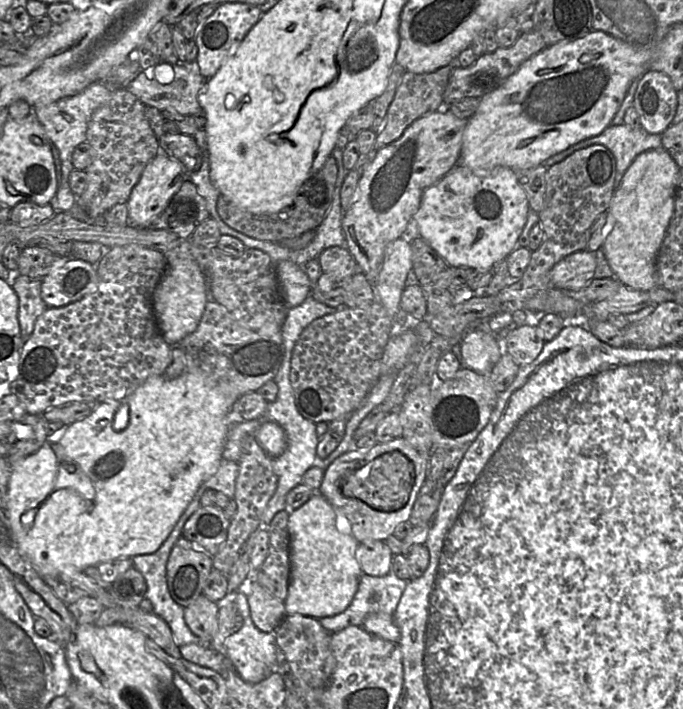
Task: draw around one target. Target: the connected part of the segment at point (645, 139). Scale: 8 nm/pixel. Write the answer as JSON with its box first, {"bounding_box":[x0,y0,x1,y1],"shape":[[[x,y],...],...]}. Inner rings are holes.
{"bounding_box":[541,124,662,190],"shape":[[[611,124],[601,134],[570,146],[566,150],[551,156],[541,165],[548,169],[564,160],[574,151],[593,144],[601,144],[607,147],[614,155],[616,159],[614,189],[616,190],[620,186],[626,170],[639,154],[662,148],[662,136],[660,134],[650,134],[642,127]]]}

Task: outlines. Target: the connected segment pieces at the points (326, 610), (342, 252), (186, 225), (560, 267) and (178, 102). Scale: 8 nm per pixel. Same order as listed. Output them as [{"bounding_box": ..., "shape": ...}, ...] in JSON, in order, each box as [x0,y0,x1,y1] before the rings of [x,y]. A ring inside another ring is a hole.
[{"bounding_box":[284,492,363,619],"shape":[[[319,492],[314,493],[304,505],[290,514],[288,520],[290,535],[290,580],[288,595],[284,602],[286,615],[300,614],[321,619],[342,613],[352,602],[363,575],[355,556],[359,543],[351,534],[340,532],[336,523],[337,513]]]},{"bounding_box":[317,248,359,284],"shape":[[[327,248],[320,253],[317,259],[322,272],[331,276],[336,284],[359,271],[356,261],[347,248]]]},{"bounding_box":[144,178,209,239],"shape":[[[187,178],[165,210],[155,218],[150,227],[144,228],[167,230],[181,239],[188,239],[197,226],[209,217],[205,199]]]},{"bounding_box":[550,250,595,290],"shape":[[[588,250],[575,252],[554,266],[550,277],[551,286],[562,290],[582,289],[594,279],[595,270],[594,252]]]},{"bounding_box":[125,61,207,115],"shape":[[[196,61],[162,63],[138,73],[125,88],[146,106],[153,106],[160,111],[175,110],[182,115],[196,115],[203,114],[197,96],[206,81],[207,79],[200,74]]]}]

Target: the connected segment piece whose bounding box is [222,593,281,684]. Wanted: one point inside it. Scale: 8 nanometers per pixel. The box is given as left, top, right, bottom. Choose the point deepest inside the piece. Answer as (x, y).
(253, 654)

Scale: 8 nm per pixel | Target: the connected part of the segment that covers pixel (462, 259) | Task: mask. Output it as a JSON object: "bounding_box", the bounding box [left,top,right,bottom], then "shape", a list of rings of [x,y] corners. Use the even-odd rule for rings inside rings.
{"bounding_box":[413,165,529,273],"shape":[[[457,165],[438,183],[424,191],[413,219],[420,237],[450,267],[486,273],[516,249],[516,242],[527,222],[529,208],[518,172],[513,169],[497,167],[491,170],[490,176],[479,176],[469,168]]]}

